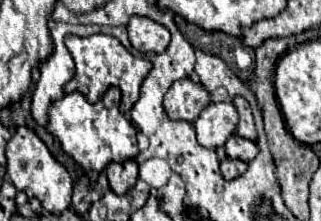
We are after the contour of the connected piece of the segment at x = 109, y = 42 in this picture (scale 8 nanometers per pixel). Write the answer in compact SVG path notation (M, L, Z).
M68 35L66 37L66 47L74 57L76 63L76 75L72 81L68 81L64 85L64 93L74 93L80 91L90 103L96 103L102 99L102 95L106 93L106 89L110 85L120 87L122 91L122 103L120 103L120 111L128 113L132 109L132 105L138 101L138 93L140 93L140 85L144 81L144 77L148 75L148 71L152 69L152 63L148 59L140 59L134 57L132 53L128 53L122 43L112 37L112 35L90 35L90 37L78 37L78 35Z

